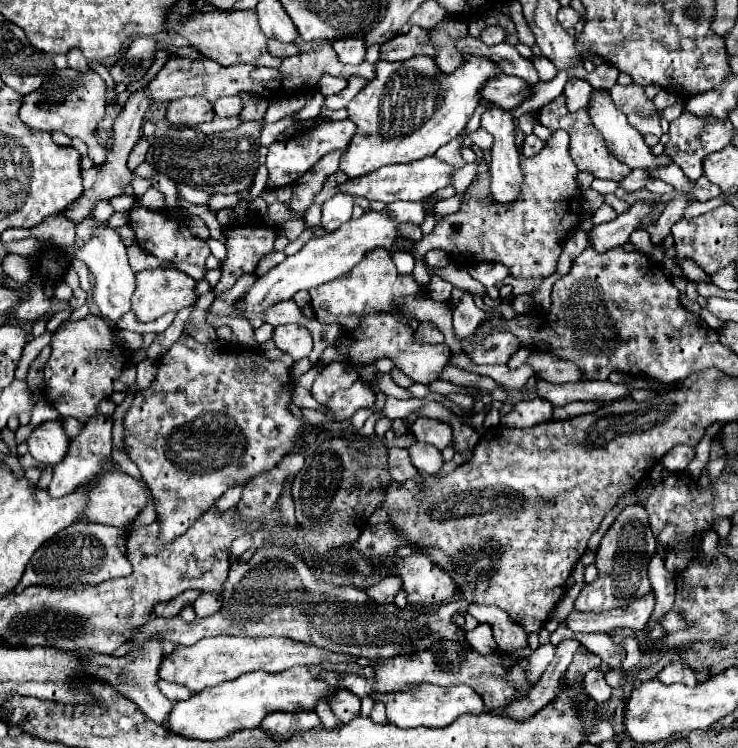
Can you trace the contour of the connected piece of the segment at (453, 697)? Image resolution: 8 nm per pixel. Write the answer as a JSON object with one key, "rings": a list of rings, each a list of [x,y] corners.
{"rings":[[[417,685],[409,687],[407,691],[393,691],[393,693],[371,693],[377,703],[387,707],[387,719],[403,729],[409,727],[447,727],[461,715],[481,715],[485,705],[477,693],[473,693],[467,685],[457,685],[453,689],[441,689],[437,685]]]}

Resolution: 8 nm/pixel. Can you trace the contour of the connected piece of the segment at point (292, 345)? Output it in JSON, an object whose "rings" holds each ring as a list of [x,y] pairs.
{"rings":[[[279,325],[273,333],[273,341],[281,351],[291,353],[295,361],[309,357],[313,349],[311,333],[301,325]]]}

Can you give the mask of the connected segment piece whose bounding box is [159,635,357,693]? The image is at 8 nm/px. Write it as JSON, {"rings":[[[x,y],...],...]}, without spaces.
{"rings":[[[209,637],[201,639],[191,647],[175,647],[171,655],[165,655],[159,665],[159,679],[185,685],[191,693],[201,693],[207,687],[215,687],[225,681],[233,681],[243,673],[265,671],[281,673],[295,665],[317,665],[317,663],[337,663],[337,661],[357,661],[353,657],[323,651],[319,647],[307,647],[303,643],[293,643],[291,639],[251,639],[251,637]]]}

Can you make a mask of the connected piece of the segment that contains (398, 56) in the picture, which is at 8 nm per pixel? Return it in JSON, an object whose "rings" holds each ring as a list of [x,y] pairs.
{"rings":[[[411,27],[411,31],[395,35],[391,41],[381,45],[381,59],[385,61],[405,61],[421,53],[435,55],[435,49],[429,41],[429,33],[419,27]]]}

